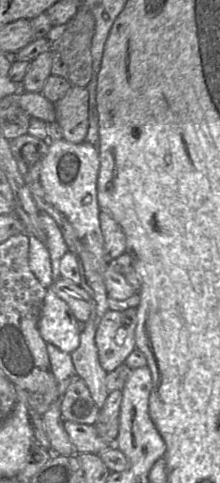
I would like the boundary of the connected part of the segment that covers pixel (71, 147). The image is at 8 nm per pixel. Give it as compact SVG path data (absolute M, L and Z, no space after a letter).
M64 139L52 141L47 154L42 159L39 181L48 202L69 221L86 249L94 256L109 298L125 300L134 295L136 290L123 274L110 268L110 261L106 259L104 237L99 219L101 210L97 201L99 167L97 147L86 141L80 144Z

